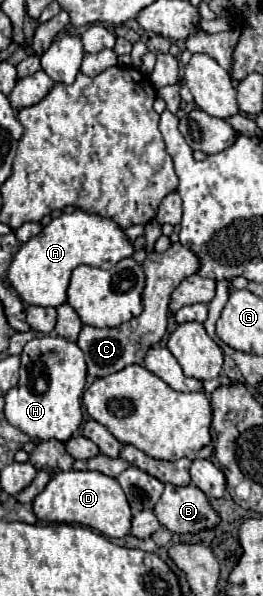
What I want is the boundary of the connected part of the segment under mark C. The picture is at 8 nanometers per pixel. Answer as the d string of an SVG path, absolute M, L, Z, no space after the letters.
M173 243L165 253L147 253L147 259L143 263L143 271L145 271L145 287L143 287L143 313L137 319L131 319L119 327L111 327L111 329L97 329L97 327L89 327L85 325L79 333L77 345L79 349L85 353L85 363L87 363L87 373L91 377L107 377L115 371L121 371L127 365L133 363L143 363L147 351L157 345L165 331L167 331L167 323L169 323L169 295L171 291L189 275L197 273L199 269L199 261L195 257L195 253L181 245L181 243Z

